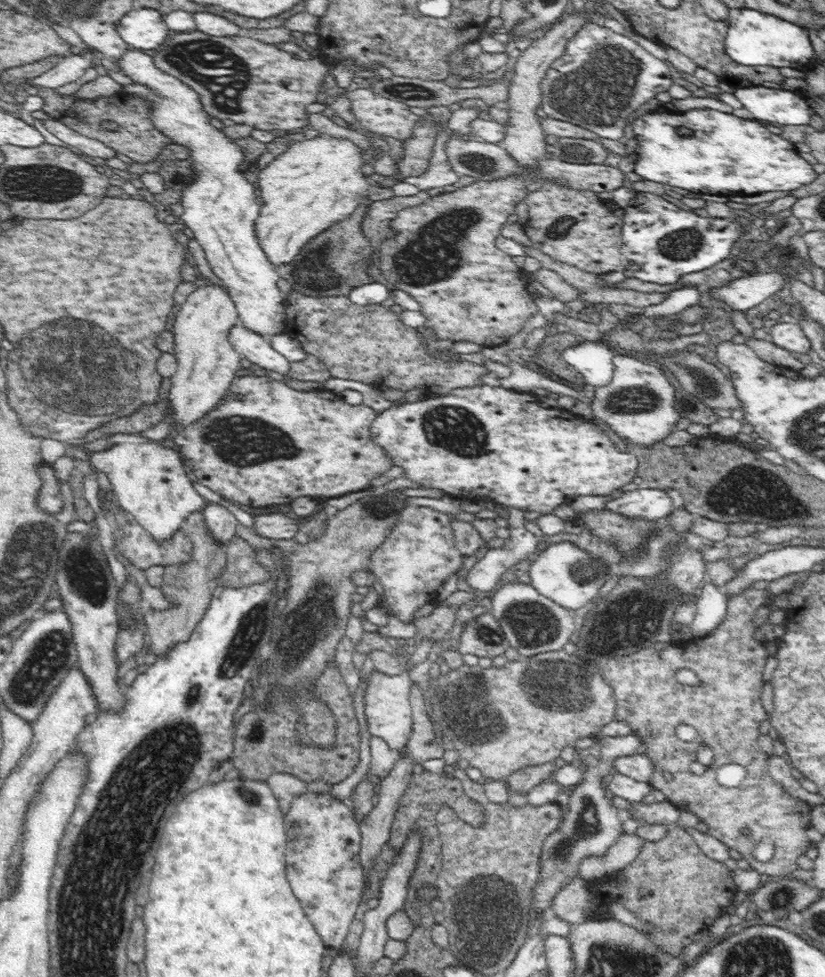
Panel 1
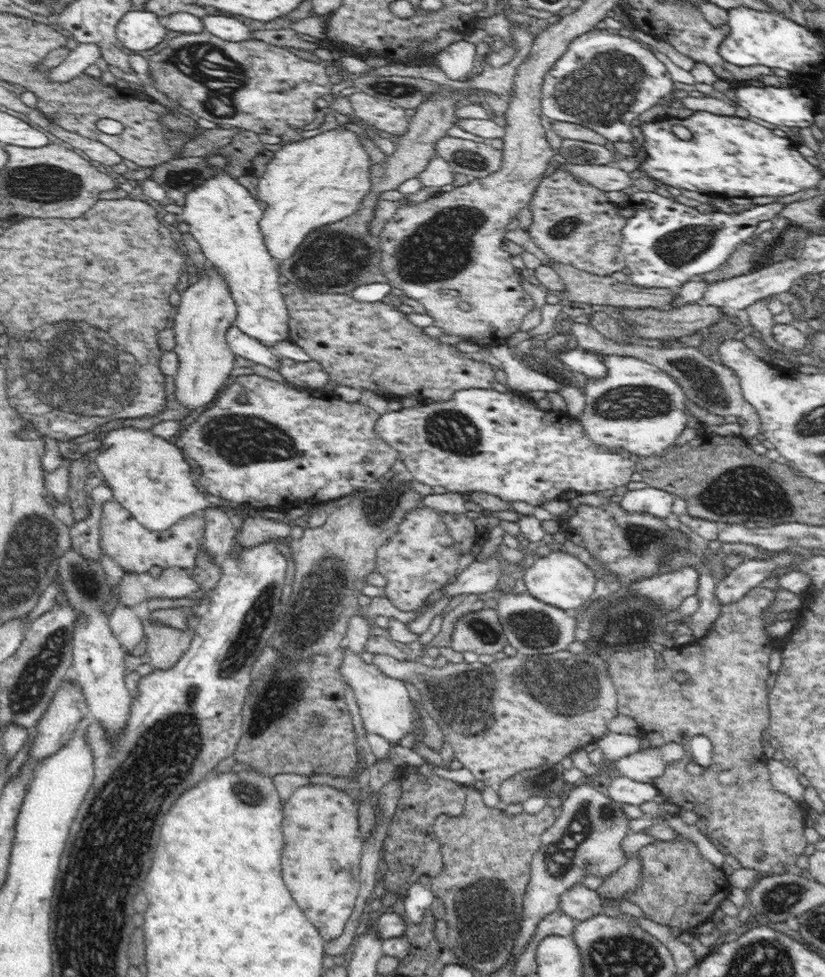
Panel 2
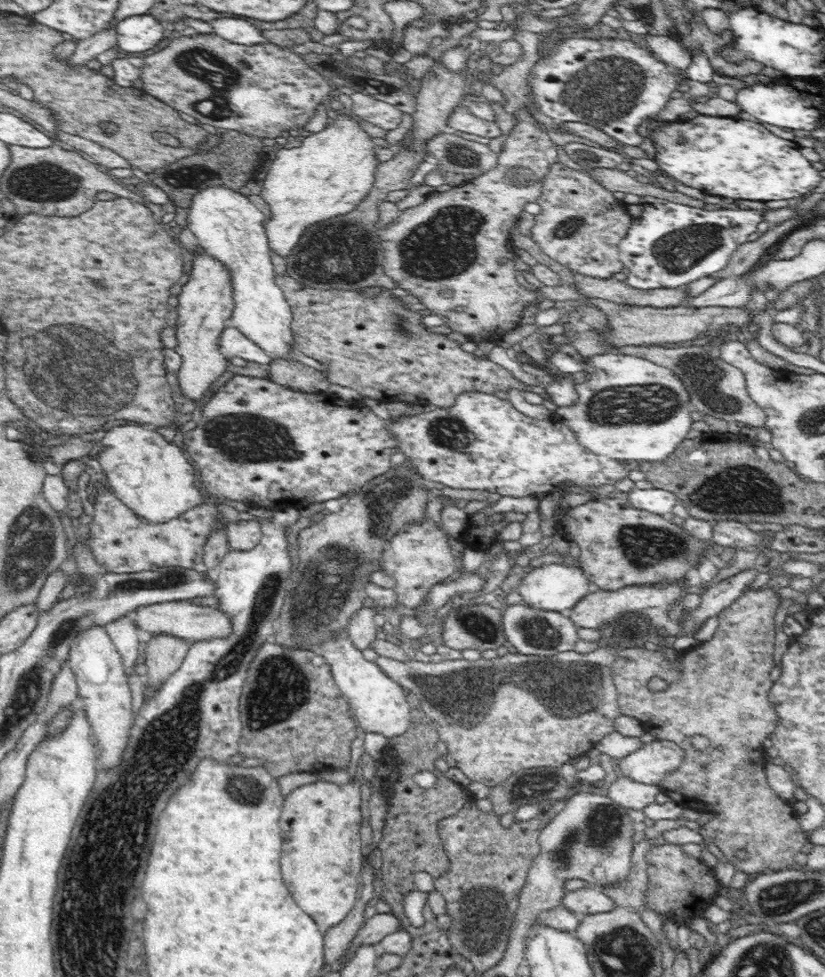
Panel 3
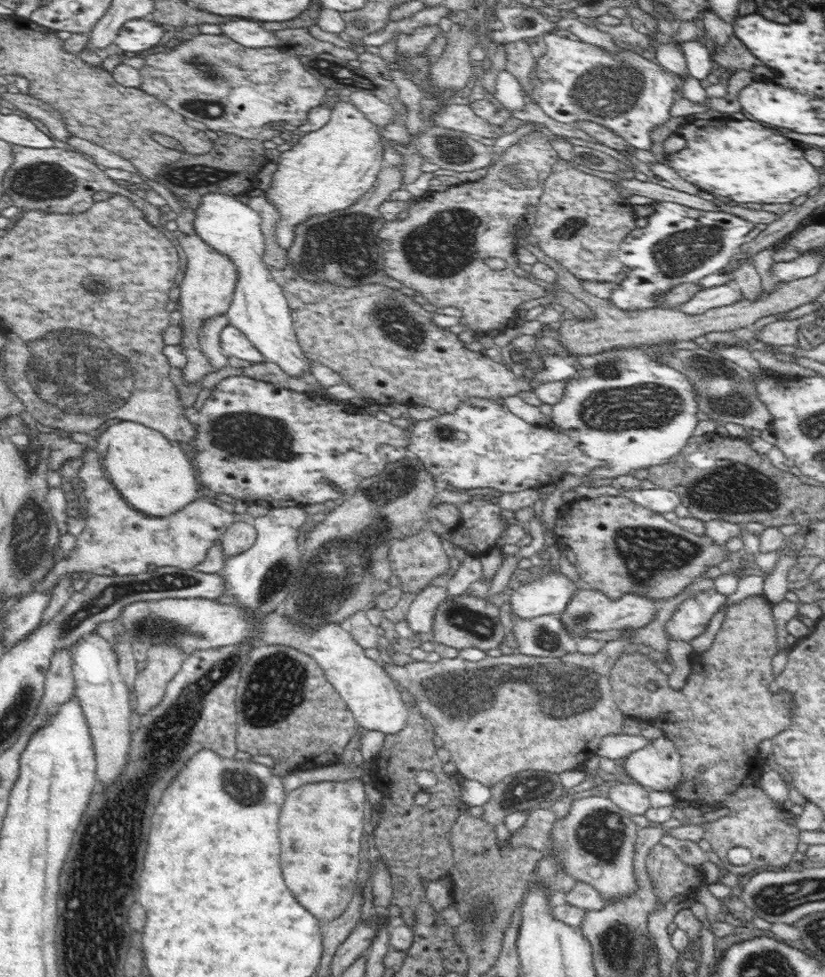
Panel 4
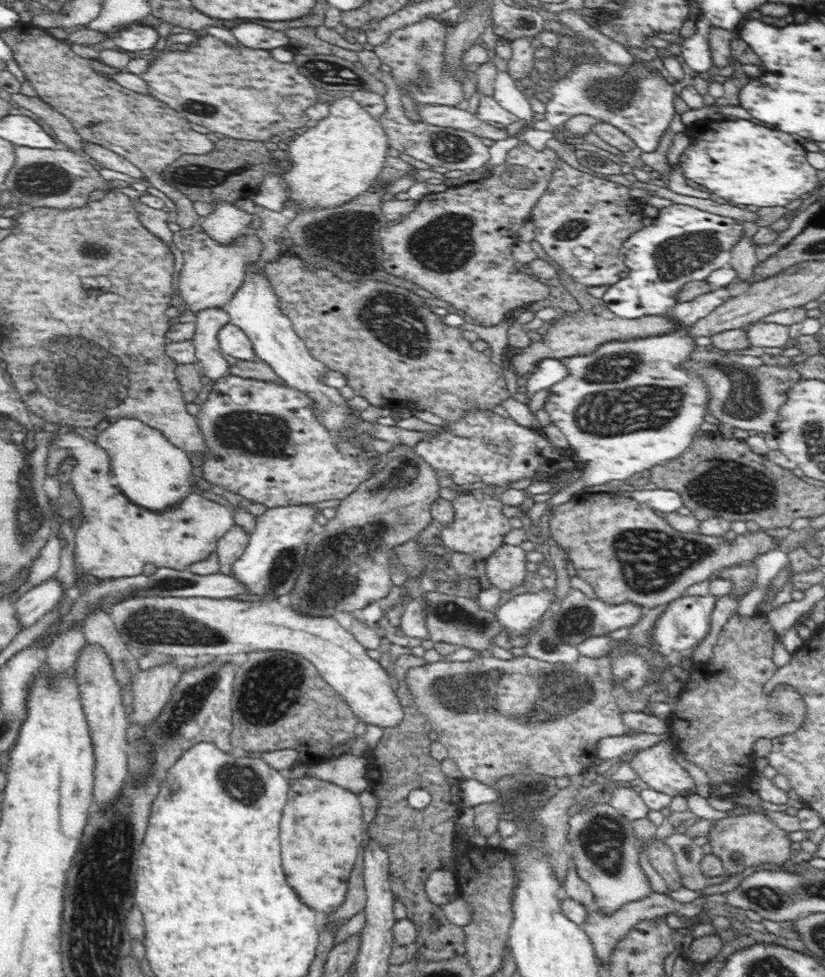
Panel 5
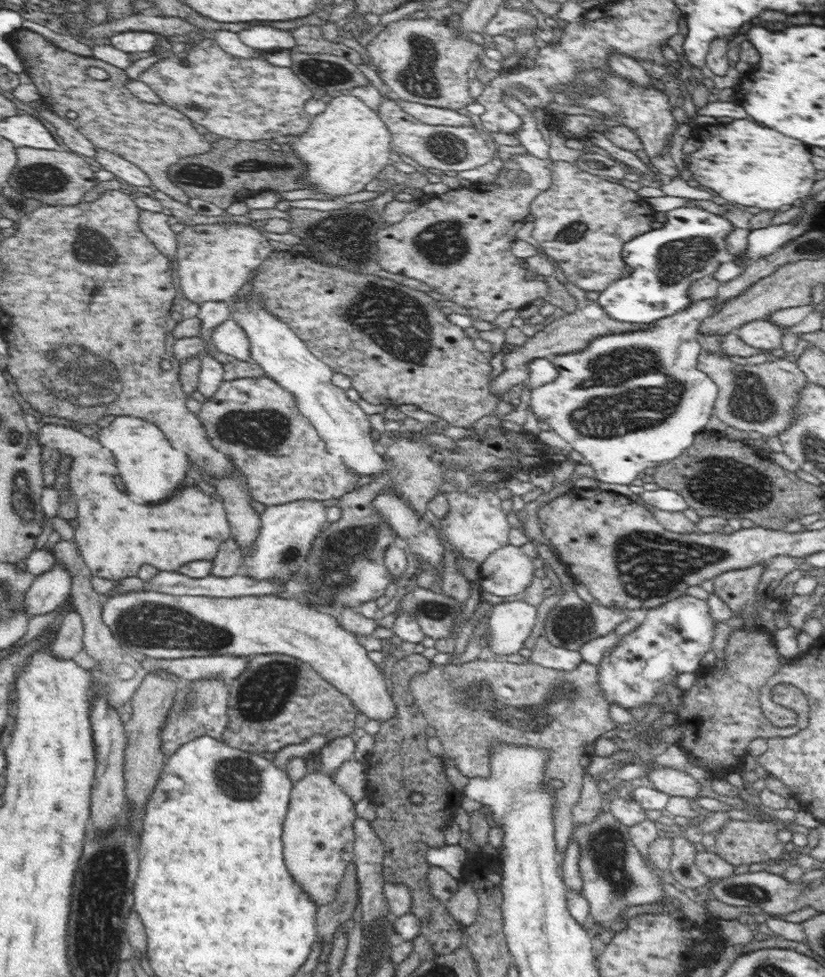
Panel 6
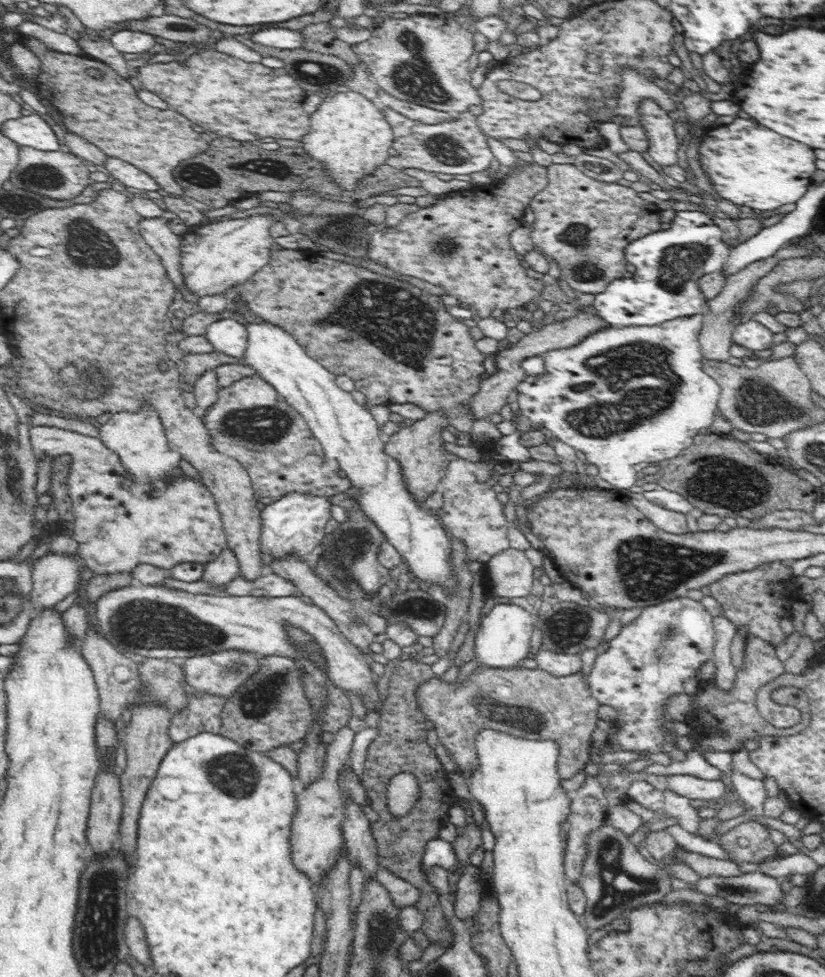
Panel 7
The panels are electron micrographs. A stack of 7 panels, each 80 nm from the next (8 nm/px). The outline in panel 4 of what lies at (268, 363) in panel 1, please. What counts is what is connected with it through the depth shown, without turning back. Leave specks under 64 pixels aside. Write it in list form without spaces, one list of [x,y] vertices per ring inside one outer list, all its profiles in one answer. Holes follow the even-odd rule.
[[[226,325],[220,331],[219,338],[222,354],[235,356],[236,358],[252,363],[266,362],[260,351],[249,341],[249,338],[235,326]]]

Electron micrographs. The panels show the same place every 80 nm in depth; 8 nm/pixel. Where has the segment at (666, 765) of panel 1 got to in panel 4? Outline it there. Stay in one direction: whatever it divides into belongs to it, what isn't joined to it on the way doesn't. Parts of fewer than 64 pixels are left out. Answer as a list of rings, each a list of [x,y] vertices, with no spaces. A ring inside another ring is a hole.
[[[753,595],[748,596],[747,598],[742,599],[742,601],[737,604],[727,606],[725,610],[725,617],[721,628],[717,632],[716,637],[714,638],[713,643],[711,644],[710,649],[701,652],[695,653],[692,652],[690,656],[690,672],[687,676],[686,683],[680,689],[671,688],[668,685],[668,675],[664,674],[662,670],[656,665],[659,657],[654,654],[641,654],[641,653],[619,653],[618,660],[614,662],[613,667],[611,668],[610,673],[610,684],[614,685],[614,698],[615,701],[618,702],[619,710],[622,710],[624,716],[629,716],[630,718],[642,718],[642,721],[648,721],[650,723],[654,723],[654,725],[658,725],[658,729],[662,731],[662,735],[673,741],[675,746],[680,750],[681,759],[680,763],[682,764],[682,780],[681,785],[676,785],[672,793],[679,799],[686,802],[688,805],[696,804],[700,800],[703,803],[712,804],[714,806],[722,806],[724,808],[728,808],[729,813],[727,816],[723,816],[718,818],[717,820],[711,822],[703,823],[704,833],[703,838],[712,845],[712,851],[716,852],[720,857],[721,861],[724,862],[724,865],[728,872],[737,875],[750,875],[753,872],[756,872],[761,869],[765,870],[782,870],[792,862],[792,855],[795,851],[797,851],[798,844],[801,843],[799,839],[800,829],[793,824],[787,822],[784,819],[784,815],[787,810],[780,809],[778,807],[779,803],[776,801],[772,801],[766,793],[764,793],[764,789],[762,789],[760,780],[762,778],[762,768],[764,763],[762,762],[762,757],[760,756],[759,744],[766,739],[772,739],[774,736],[780,734],[780,732],[784,732],[786,728],[790,728],[792,725],[792,721],[790,721],[790,712],[792,712],[792,707],[797,708],[796,703],[793,700],[793,694],[791,692],[787,692],[787,690],[780,690],[780,692],[776,692],[776,694],[772,694],[769,691],[769,683],[773,680],[774,676],[772,675],[772,658],[777,653],[777,645],[776,645],[776,621],[774,621],[774,615],[772,615],[772,605],[768,603],[768,600],[764,595]],[[648,682],[656,682],[657,688],[655,691],[650,691],[648,689]],[[734,847],[744,847],[751,852],[751,860],[746,865],[734,865],[730,863],[728,860],[728,851]]]

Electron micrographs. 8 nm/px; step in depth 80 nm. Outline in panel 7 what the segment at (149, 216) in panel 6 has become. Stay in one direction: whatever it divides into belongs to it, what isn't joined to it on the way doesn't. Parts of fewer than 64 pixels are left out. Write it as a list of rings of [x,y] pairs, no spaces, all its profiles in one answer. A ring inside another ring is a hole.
[[[164,217],[160,218],[142,218],[139,223],[139,230],[144,241],[156,252],[165,267],[167,276],[175,284],[177,291],[181,291],[186,301],[198,304],[199,298],[192,295],[182,277],[181,254],[181,236],[176,236]]]

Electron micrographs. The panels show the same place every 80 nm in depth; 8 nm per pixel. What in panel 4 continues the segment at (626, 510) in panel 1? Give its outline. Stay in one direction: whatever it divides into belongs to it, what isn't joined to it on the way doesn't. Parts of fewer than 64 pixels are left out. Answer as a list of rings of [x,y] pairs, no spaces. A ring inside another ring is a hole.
[[[628,488],[625,497],[665,517],[672,517],[674,508],[681,504],[681,498],[678,496],[678,493],[659,488]]]

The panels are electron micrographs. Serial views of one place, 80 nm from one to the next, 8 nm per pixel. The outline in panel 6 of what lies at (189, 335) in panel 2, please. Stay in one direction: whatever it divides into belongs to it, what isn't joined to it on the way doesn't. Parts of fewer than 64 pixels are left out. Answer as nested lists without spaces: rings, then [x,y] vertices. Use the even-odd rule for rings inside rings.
[[[198,224],[177,234],[178,277],[180,288],[191,303],[227,303],[248,282],[250,273],[260,267],[274,251],[269,239],[263,238],[260,226],[230,224]]]

